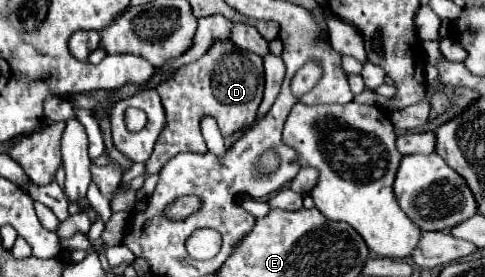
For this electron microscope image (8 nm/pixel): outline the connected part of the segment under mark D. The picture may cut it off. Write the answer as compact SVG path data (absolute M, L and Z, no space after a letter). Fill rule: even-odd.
M220 39L214 41L212 47L198 61L178 69L168 81L160 83L156 91L162 97L162 107L166 113L164 129L154 145L150 159L146 161L144 175L134 178L115 192L110 200L112 212L129 212L137 201L136 187L141 188L148 175L160 173L160 167L164 167L164 163L168 163L174 155L208 151L200 131L200 121L204 117L214 117L224 137L230 137L254 123L264 93L262 57L252 55L250 51L240 51L240 47L230 39Z

